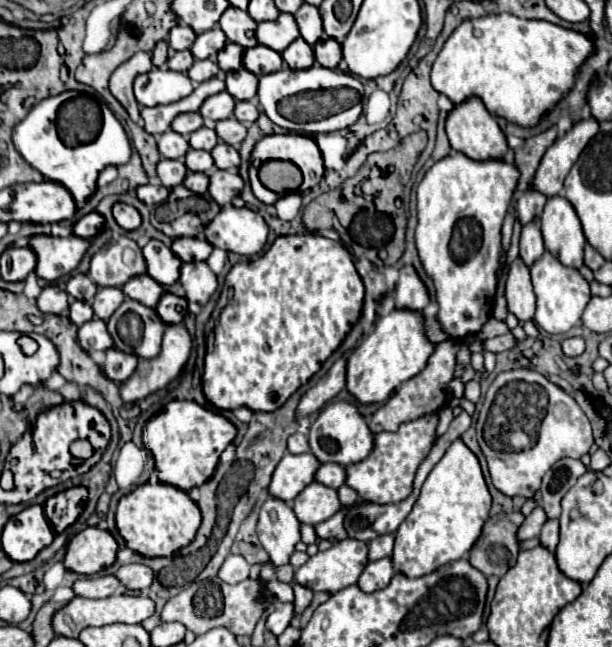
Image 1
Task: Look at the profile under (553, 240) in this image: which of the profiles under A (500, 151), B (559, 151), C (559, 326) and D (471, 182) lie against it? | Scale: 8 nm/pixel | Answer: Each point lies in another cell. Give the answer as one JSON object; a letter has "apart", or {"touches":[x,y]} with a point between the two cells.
{"A":"apart","B":{"touches":[555,195]},"C":{"touches":[561,261]},"D":"apart"}

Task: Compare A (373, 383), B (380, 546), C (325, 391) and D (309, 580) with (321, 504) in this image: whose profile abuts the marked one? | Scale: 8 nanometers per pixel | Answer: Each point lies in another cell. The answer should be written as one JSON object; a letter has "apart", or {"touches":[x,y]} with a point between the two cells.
{"A":"apart","B":"apart","C":"apart","D":"apart"}

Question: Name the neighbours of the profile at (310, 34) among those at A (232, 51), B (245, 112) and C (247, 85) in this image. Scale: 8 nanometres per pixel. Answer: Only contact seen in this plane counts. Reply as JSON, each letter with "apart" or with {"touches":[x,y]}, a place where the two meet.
{"A":"apart","B":"apart","C":"apart"}

